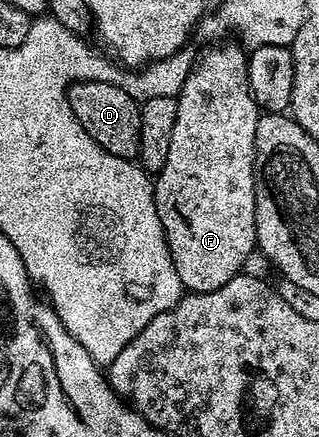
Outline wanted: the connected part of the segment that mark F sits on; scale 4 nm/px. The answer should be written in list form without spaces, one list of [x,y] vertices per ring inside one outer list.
[[[239,43],[236,44],[220,44],[217,48],[210,49],[201,60],[199,57],[198,63],[188,73],[186,82],[176,97],[178,118],[174,118],[174,134],[170,134],[170,154],[166,154],[166,166],[162,166],[154,180],[156,209],[164,227],[170,258],[180,279],[181,289],[188,292],[209,292],[218,290],[218,286],[226,286],[230,278],[241,275],[246,258],[256,248],[256,131],[262,112],[256,107],[248,81],[249,53]]]

